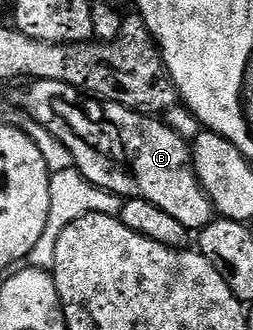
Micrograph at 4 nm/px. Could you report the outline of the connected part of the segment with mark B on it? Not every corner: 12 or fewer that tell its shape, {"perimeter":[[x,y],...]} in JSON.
{"perimeter":[[34,80],[26,114],[73,169],[156,204],[214,221],[192,146],[165,121]]}

